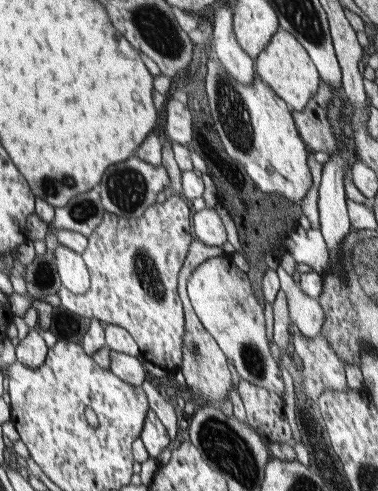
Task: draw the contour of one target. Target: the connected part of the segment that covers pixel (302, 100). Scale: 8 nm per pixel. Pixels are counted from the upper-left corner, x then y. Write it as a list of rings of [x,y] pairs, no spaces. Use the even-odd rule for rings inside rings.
[[[277,28],[275,36],[271,36],[271,44],[263,48],[263,52],[255,58],[253,64],[255,64],[255,76],[261,78],[261,82],[267,84],[281,100],[285,100],[293,108],[293,112],[303,110],[319,90],[321,78],[311,56],[303,48],[303,44],[283,28]]]

